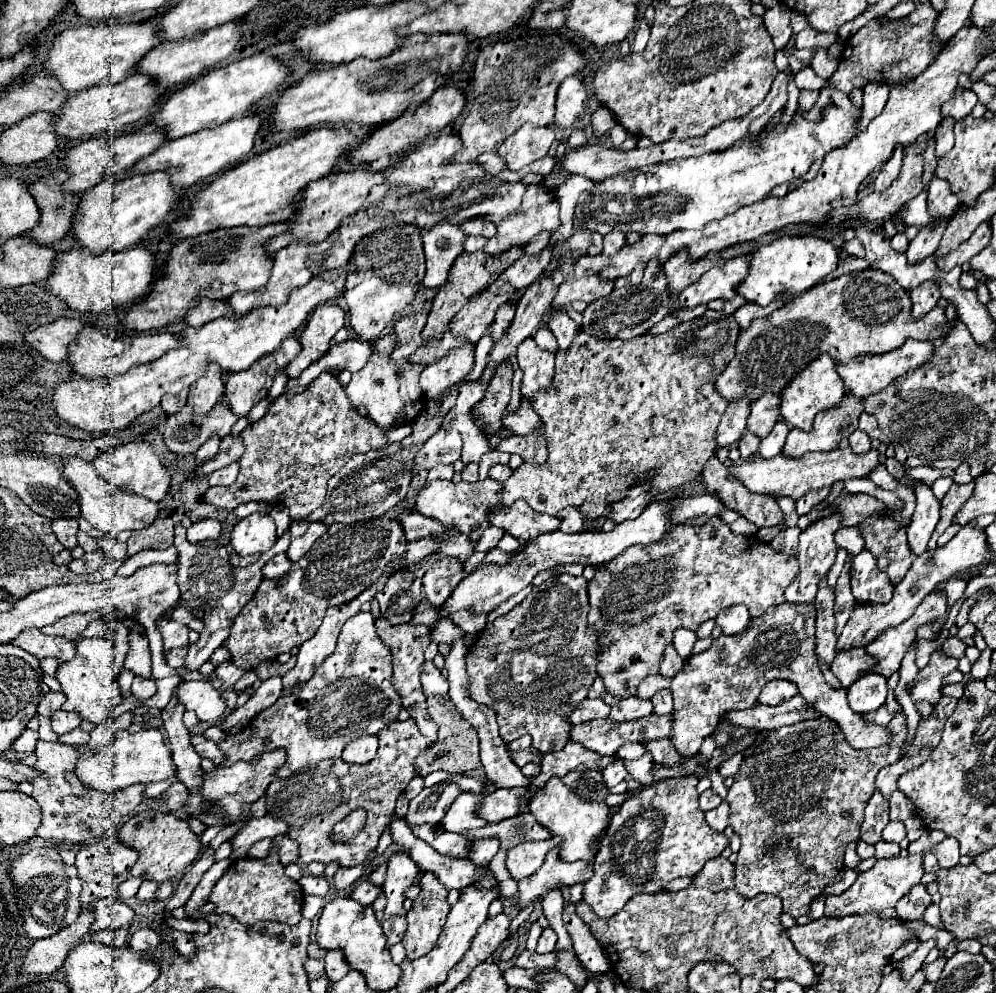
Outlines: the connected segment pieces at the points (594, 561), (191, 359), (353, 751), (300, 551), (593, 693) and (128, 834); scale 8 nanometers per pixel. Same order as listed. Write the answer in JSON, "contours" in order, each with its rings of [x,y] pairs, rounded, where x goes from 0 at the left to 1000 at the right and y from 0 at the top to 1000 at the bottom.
{"contours":[[[[711,497],[699,499],[699,502],[689,502],[689,504],[679,504],[679,506],[659,504],[659,506],[655,506],[655,510],[651,510],[643,518],[643,522],[624,526],[612,536],[566,538],[566,536],[558,534],[558,536],[540,538],[534,544],[522,546],[524,552],[518,554],[518,558],[508,568],[488,568],[488,570],[476,574],[472,580],[464,582],[464,586],[458,590],[458,594],[454,596],[450,606],[446,606],[444,612],[452,616],[450,622],[454,622],[460,614],[474,612],[474,610],[478,610],[480,618],[490,618],[496,612],[500,612],[500,608],[504,608],[506,604],[510,604],[512,600],[516,600],[518,596],[528,592],[542,574],[552,574],[560,568],[586,568],[586,570],[594,568],[594,570],[600,570],[602,566],[612,566],[622,556],[627,556],[629,552],[633,552],[637,548],[655,548],[655,546],[663,544],[667,538],[671,538],[671,532],[677,530],[677,528],[687,528],[689,524],[701,522],[701,520],[719,520],[727,512],[729,510],[723,506],[723,502],[717,502],[717,499],[711,499]]],[[[337,274],[335,282],[313,280],[307,288],[295,292],[287,306],[255,312],[253,316],[249,316],[249,320],[241,320],[241,324],[235,324],[231,320],[219,320],[205,328],[187,328],[179,336],[185,342],[181,350],[169,352],[155,365],[137,367],[124,377],[96,385],[82,385],[80,381],[66,383],[54,391],[50,401],[56,419],[62,425],[84,435],[122,433],[135,421],[159,409],[165,397],[177,397],[183,391],[191,389],[197,381],[201,381],[201,377],[205,377],[205,369],[213,365],[221,367],[227,375],[249,373],[249,369],[253,369],[259,361],[275,354],[285,340],[293,338],[295,332],[301,330],[301,326],[315,314],[317,308],[337,304],[345,290],[345,278],[347,274]]],[[[363,739],[347,749],[343,757],[343,765],[349,769],[367,769],[378,761],[378,755],[380,755],[380,743],[371,739]]],[[[293,526],[291,534],[293,534],[293,548],[287,558],[289,562],[293,562],[293,566],[297,566],[313,552],[313,548],[323,538],[327,538],[329,530],[325,526]]],[[[602,683],[594,689],[594,695],[592,695],[590,703],[604,703],[604,705],[608,705],[612,711],[616,711],[618,707],[622,707],[622,703],[620,703],[620,701],[614,701],[614,699],[606,693],[606,689],[604,689],[604,685],[602,685]]],[[[157,816],[133,822],[118,842],[127,852],[133,852],[141,860],[141,868],[133,874],[133,882],[145,882],[147,886],[167,888],[185,878],[201,860],[201,844],[191,836],[189,828],[177,824],[175,820],[163,820]]]]}

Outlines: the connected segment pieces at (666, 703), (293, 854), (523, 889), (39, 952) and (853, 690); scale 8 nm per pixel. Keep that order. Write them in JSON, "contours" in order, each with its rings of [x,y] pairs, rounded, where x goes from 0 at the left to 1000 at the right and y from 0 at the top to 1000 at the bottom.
{"contours":[[[[663,695],[663,699],[657,699],[655,703],[657,709],[657,717],[663,719],[675,719],[677,717],[677,709],[675,709],[675,699],[671,699],[669,695]]],[[[281,842],[281,844],[275,844],[273,852],[275,852],[275,850],[281,850],[279,862],[281,862],[281,868],[283,868],[285,872],[299,868],[301,858],[299,858],[299,848],[297,848],[297,846],[293,846],[293,844],[289,844],[289,842]]],[[[556,852],[548,860],[548,866],[542,876],[520,888],[522,906],[518,914],[530,912],[532,908],[550,900],[554,894],[588,888],[590,884],[594,884],[594,870],[596,868],[566,868],[562,864],[562,852]]],[[[82,916],[80,924],[62,937],[44,947],[36,947],[20,971],[20,981],[54,981],[62,975],[68,957],[72,957],[84,941],[90,939],[92,916]]],[[[867,679],[851,693],[851,709],[861,719],[882,715],[890,705],[890,683],[884,679]]]]}

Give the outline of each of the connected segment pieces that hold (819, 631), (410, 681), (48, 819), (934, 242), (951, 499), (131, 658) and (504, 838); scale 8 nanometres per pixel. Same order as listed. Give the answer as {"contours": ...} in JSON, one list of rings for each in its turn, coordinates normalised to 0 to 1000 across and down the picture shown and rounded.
{"contours":[[[[829,582],[821,588],[819,612],[819,659],[825,667],[835,669],[839,659],[839,638],[837,638],[837,594],[829,588]]],[[[378,618],[378,636],[380,642],[386,647],[386,651],[394,657],[394,689],[398,693],[398,697],[402,699],[404,705],[404,713],[408,713],[412,717],[412,721],[418,725],[422,737],[430,743],[436,745],[438,743],[438,729],[434,727],[430,715],[428,715],[428,701],[424,697],[422,691],[422,671],[426,667],[426,655],[432,649],[432,632],[426,628],[392,628],[384,618]]],[[[40,745],[36,749],[36,775],[40,775],[44,781],[32,785],[34,798],[32,804],[38,808],[42,816],[42,828],[38,834],[38,842],[44,846],[64,846],[68,850],[86,850],[88,846],[94,846],[102,840],[110,840],[114,834],[118,834],[129,820],[145,806],[145,790],[137,790],[124,796],[116,796],[110,800],[98,798],[98,796],[88,796],[86,802],[78,804],[70,798],[70,790],[66,788],[64,779],[68,775],[74,775],[74,765],[76,765],[76,753],[58,749],[58,747],[44,747]]],[[[936,220],[936,224],[932,228],[924,230],[922,238],[914,244],[914,250],[910,254],[912,264],[916,264],[916,266],[926,264],[928,260],[936,258],[942,252],[946,236],[948,236],[948,232],[952,228],[952,222],[954,220]]],[[[978,485],[970,487],[970,489],[964,489],[964,487],[956,487],[954,493],[950,495],[950,499],[946,502],[946,522],[942,526],[942,530],[938,532],[938,538],[944,540],[952,528],[956,528],[956,520],[964,514],[964,510],[976,499],[976,493],[978,493]]],[[[131,636],[129,649],[131,649],[131,657],[129,657],[127,667],[124,667],[127,675],[133,675],[137,681],[143,681],[143,683],[153,683],[149,645],[137,636]]],[[[520,820],[516,824],[504,826],[500,830],[488,830],[486,836],[474,836],[474,840],[468,840],[472,846],[480,844],[500,844],[504,848],[504,854],[516,854],[518,850],[526,846],[550,846],[554,840],[534,824],[534,820]]]]}

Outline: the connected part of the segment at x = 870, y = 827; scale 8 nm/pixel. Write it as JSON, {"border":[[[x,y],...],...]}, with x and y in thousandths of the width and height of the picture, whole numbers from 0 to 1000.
{"border":[[[882,796],[876,800],[869,812],[869,824],[863,834],[863,846],[869,850],[880,850],[886,842],[888,832],[892,830],[892,804],[888,804]]]}

